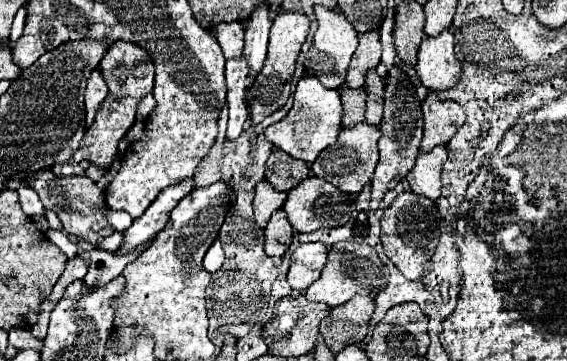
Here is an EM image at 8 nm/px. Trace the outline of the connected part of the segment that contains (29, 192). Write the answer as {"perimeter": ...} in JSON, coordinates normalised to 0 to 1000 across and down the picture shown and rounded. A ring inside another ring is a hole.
{"perimeter":[[[37,512],[37,518],[30,524],[30,535],[34,535],[37,579],[44,584],[44,596],[51,596],[51,601],[72,601],[72,596],[79,596],[79,573],[76,573],[76,562],[69,557],[65,535],[62,535],[55,518]]]}

